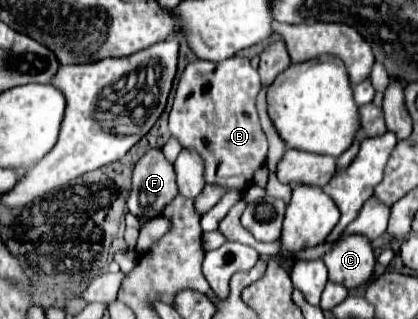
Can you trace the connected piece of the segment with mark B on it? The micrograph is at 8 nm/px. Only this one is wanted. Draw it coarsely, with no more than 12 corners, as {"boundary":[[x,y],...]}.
{"boundary":[[247,58],[187,64],[171,136],[245,194],[267,160]]}

